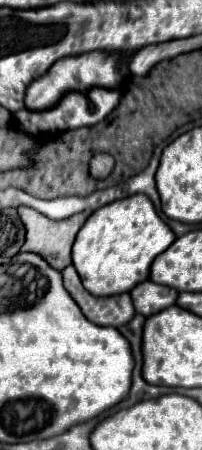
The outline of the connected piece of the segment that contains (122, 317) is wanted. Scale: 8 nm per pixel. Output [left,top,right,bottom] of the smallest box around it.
[62,266,136,328]

